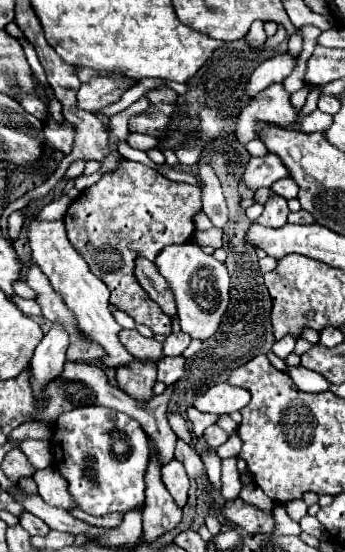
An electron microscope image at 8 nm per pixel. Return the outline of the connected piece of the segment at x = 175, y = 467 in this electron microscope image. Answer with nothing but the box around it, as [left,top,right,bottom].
[161,459,189,507]

